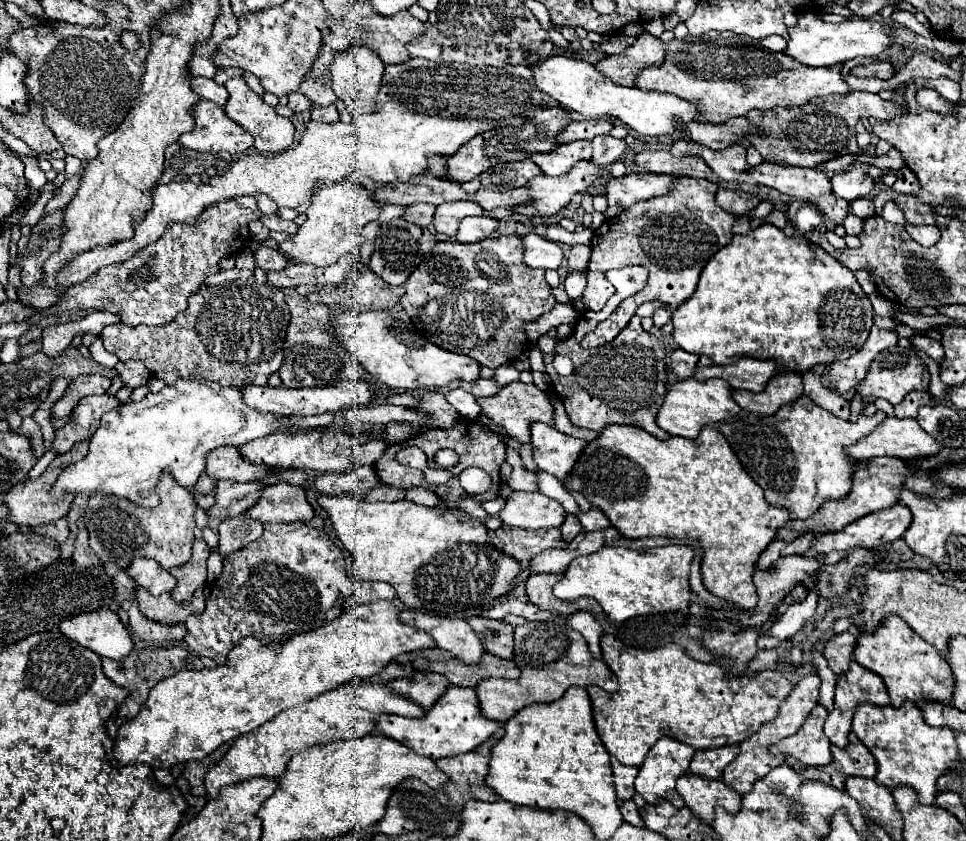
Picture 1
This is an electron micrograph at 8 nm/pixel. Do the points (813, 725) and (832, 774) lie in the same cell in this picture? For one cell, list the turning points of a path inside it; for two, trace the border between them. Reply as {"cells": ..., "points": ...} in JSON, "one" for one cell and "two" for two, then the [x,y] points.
{"cells":"two","points":[[785,757],[794,757],[803,765],[808,765],[809,767],[824,767],[830,765],[831,761],[833,761],[832,746]]}

